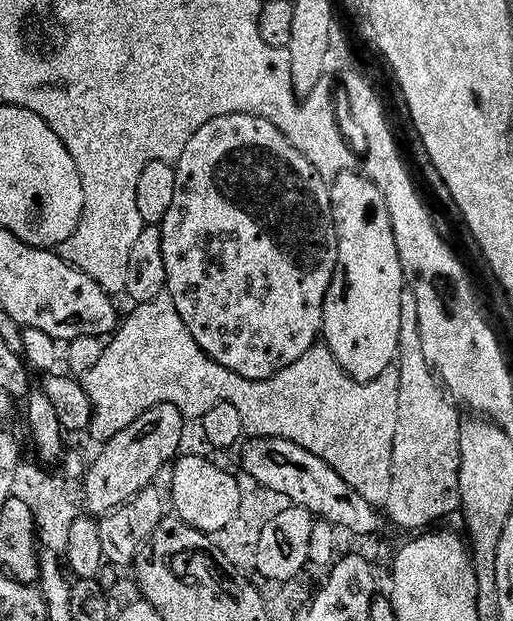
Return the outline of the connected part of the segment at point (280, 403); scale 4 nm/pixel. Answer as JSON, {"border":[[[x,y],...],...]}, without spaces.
{"border":[[[403,289],[400,300],[400,340],[398,341],[398,357],[396,359],[396,368],[391,368],[386,370],[377,378],[376,380],[372,380],[371,382],[358,382],[355,378],[350,378],[344,372],[344,368],[340,368],[340,364],[336,360],[336,356],[332,356],[330,354],[330,347],[325,344],[316,344],[311,350],[308,352],[304,352],[304,356],[300,360],[296,360],[296,364],[292,364],[288,368],[284,368],[280,371],[276,376],[272,376],[268,380],[264,380],[263,382],[253,382],[252,380],[248,380],[244,376],[236,376],[236,372],[232,372],[228,368],[224,368],[220,364],[216,364],[213,360],[208,357],[201,348],[196,344],[196,340],[192,340],[192,336],[188,332],[187,325],[184,324],[182,319],[180,318],[180,314],[176,311],[175,301],[172,300],[169,291],[163,291],[160,296],[153,298],[152,301],[139,303],[136,307],[133,307],[132,314],[126,319],[123,319],[123,322],[119,325],[118,330],[116,330],[113,336],[109,339],[108,345],[103,349],[101,354],[101,358],[98,364],[96,364],[96,368],[92,368],[92,372],[88,372],[84,375],[84,385],[86,387],[86,391],[88,392],[88,400],[92,400],[92,408],[94,409],[94,419],[90,422],[90,428],[88,431],[89,437],[92,436],[98,441],[98,444],[105,444],[110,442],[115,438],[120,432],[124,432],[124,428],[128,428],[132,423],[137,420],[144,412],[148,412],[150,407],[159,406],[162,402],[170,402],[174,406],[178,406],[182,409],[183,415],[187,419],[190,420],[200,420],[211,410],[212,408],[216,408],[216,404],[220,404],[221,402],[227,402],[228,404],[232,404],[236,408],[236,412],[240,412],[240,420],[244,420],[244,424],[246,425],[246,434],[253,436],[254,438],[279,438],[280,440],[288,440],[292,444],[300,444],[300,448],[304,448],[308,452],[312,452],[312,456],[320,456],[320,460],[324,460],[324,464],[328,464],[328,468],[332,468],[336,473],[340,476],[340,480],[344,480],[344,484],[348,484],[352,488],[356,488],[356,492],[360,492],[360,496],[364,496],[364,500],[368,500],[368,504],[375,508],[382,508],[382,505],[386,502],[386,510],[385,513],[388,515],[390,513],[390,518],[395,522],[396,525],[399,526],[402,530],[414,530],[410,532],[422,532],[427,528],[433,527],[430,526],[433,522],[438,522],[441,518],[446,518],[449,514],[457,515],[462,508],[462,497],[460,496],[460,428],[462,427],[463,419],[461,417],[458,418],[458,413],[460,413],[459,407],[455,405],[453,401],[448,397],[443,385],[438,381],[437,376],[434,375],[434,371],[431,370],[429,364],[424,360],[424,344],[420,344],[420,328],[418,327],[418,313],[416,312],[416,296],[410,289]]]}

